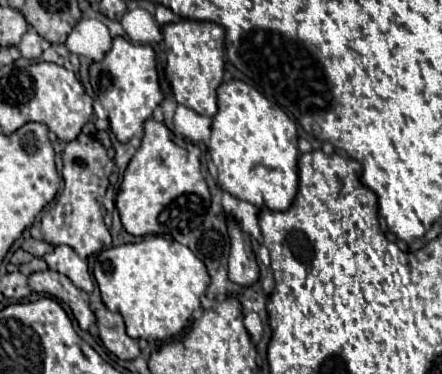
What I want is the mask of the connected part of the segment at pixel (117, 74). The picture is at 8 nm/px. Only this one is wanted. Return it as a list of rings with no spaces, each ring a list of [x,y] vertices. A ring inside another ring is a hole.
[[[116,37],[106,57],[90,65],[90,85],[98,93],[102,107],[108,111],[110,129],[120,143],[128,143],[132,137],[142,137],[144,121],[152,117],[152,111],[162,101],[152,47],[130,43],[124,37]]]

